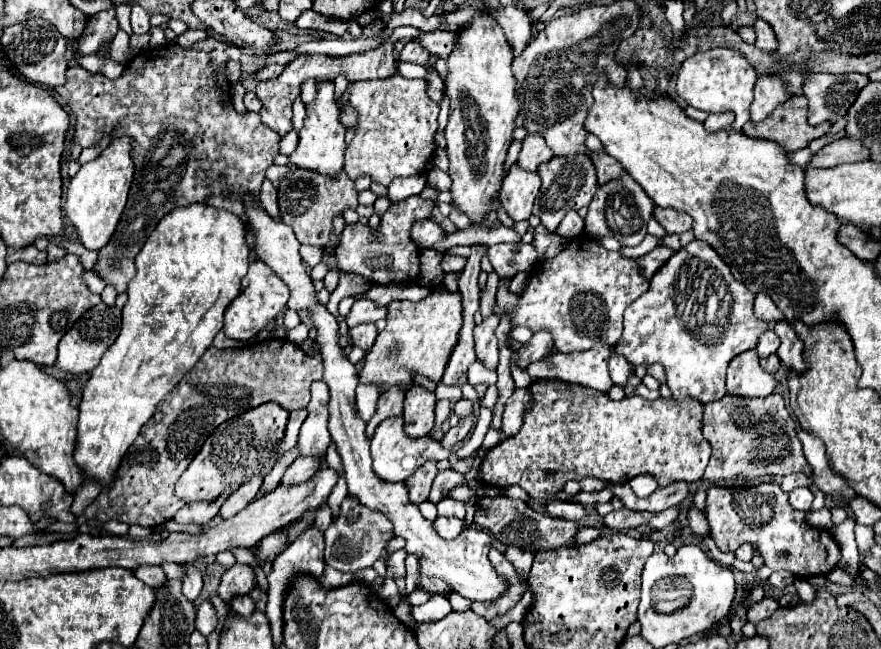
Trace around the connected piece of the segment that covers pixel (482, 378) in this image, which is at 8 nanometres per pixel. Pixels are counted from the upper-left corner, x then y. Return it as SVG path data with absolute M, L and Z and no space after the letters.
M479 361L473 365L477 369L469 369L469 383L471 385L477 385L477 383L485 383L485 385L495 385L495 371L489 371L485 369Z

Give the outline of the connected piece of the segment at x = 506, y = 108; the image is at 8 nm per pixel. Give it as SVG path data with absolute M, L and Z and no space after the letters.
M477 15L459 31L455 31L455 47L447 57L447 77L445 77L445 95L451 101L449 125L445 129L447 139L447 157L449 157L449 177L453 181L451 195L453 203L463 209L471 221L481 221L489 211L489 201L499 195L503 179L503 161L511 145L513 121L517 117L519 105L515 99L515 77L511 73L513 55L497 21L491 15Z

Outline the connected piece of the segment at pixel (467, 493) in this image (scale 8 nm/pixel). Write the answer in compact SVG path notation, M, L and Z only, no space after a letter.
M459 485L459 487L453 487L453 489L449 491L449 497L459 499L459 501L467 501L467 499L473 497L473 501L475 501L475 499L477 499L477 493L473 493L467 485Z

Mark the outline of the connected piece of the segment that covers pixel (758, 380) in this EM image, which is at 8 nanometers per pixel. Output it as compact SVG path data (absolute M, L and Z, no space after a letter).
M757 351L737 355L727 369L727 393L739 397L767 397L773 393L777 381L771 373L759 367Z

